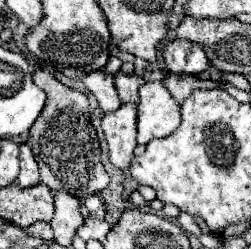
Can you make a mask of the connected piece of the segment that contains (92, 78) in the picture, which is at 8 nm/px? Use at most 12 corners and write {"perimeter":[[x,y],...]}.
{"perimeter":[[104,70],[90,72],[84,86],[96,96],[102,112],[122,106],[114,76]]}

